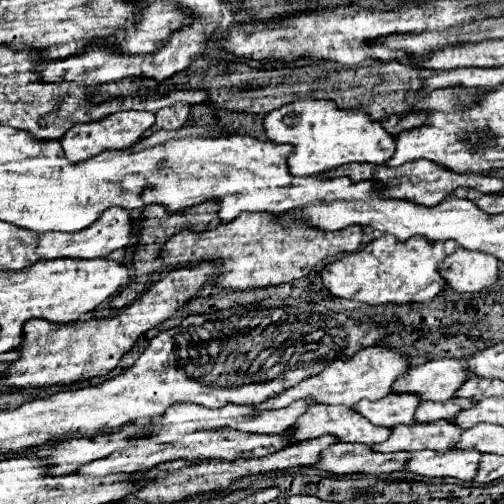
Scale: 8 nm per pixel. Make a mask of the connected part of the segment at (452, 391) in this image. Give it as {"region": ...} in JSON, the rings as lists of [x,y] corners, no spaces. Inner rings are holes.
{"region":[[[468,356],[466,358],[438,358],[428,360],[424,364],[412,366],[402,378],[398,378],[392,386],[392,392],[414,392],[422,396],[422,400],[448,400],[456,396],[456,388],[460,388],[468,380]]]}

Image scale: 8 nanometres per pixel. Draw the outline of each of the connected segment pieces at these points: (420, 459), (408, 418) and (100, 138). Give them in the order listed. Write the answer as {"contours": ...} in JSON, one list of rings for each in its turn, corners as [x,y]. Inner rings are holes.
{"contours":[[[[420,450],[412,454],[408,462],[408,470],[418,476],[428,478],[444,478],[452,476],[464,482],[476,478],[476,470],[482,454],[478,450],[446,450],[444,454],[434,454],[434,450]]],[[[388,394],[380,400],[362,400],[354,406],[356,412],[366,416],[376,426],[398,426],[414,422],[414,412],[420,398],[414,394]]],[[[122,110],[114,112],[108,118],[96,120],[96,122],[82,122],[72,126],[64,138],[60,138],[60,144],[64,148],[64,154],[72,162],[82,162],[86,158],[92,158],[104,150],[124,150],[132,146],[136,140],[142,138],[142,132],[148,130],[154,124],[154,114],[152,112],[140,112],[140,110]]]]}

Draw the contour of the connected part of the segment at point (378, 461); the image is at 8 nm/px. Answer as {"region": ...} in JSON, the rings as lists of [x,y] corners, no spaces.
{"region":[[[336,442],[328,450],[322,452],[316,468],[332,472],[332,474],[390,474],[394,470],[402,470],[408,460],[408,452],[400,454],[380,454],[372,450],[372,446]]]}

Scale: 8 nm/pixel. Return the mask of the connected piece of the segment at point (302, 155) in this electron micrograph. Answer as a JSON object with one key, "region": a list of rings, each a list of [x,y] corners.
{"region":[[[294,100],[290,104],[280,106],[278,110],[272,110],[264,118],[266,134],[272,142],[282,144],[288,142],[294,146],[294,152],[288,158],[290,172],[296,176],[316,176],[324,170],[338,168],[346,162],[370,162],[370,164],[384,164],[394,154],[396,138],[384,130],[384,126],[378,120],[368,118],[364,110],[340,110],[332,100]]]}

